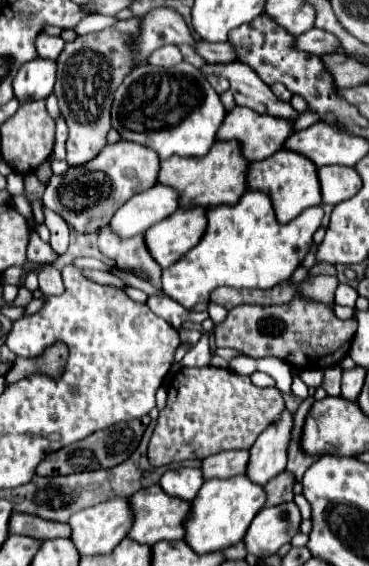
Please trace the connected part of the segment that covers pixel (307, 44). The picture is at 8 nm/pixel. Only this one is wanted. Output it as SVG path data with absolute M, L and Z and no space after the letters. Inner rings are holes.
M310 29L304 35L296 37L296 47L308 53L316 53L316 55L324 55L324 51L332 51L338 53L340 51L340 39L336 39L336 35L332 35L330 31L320 31L320 29Z

